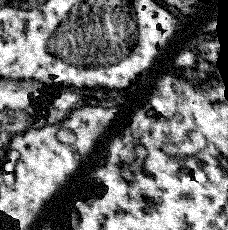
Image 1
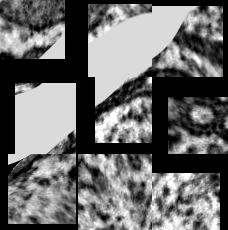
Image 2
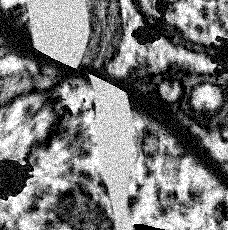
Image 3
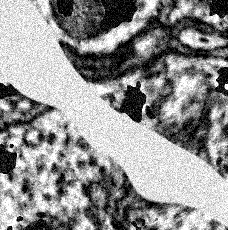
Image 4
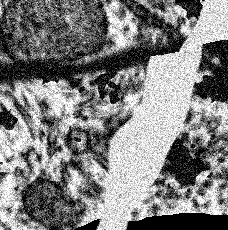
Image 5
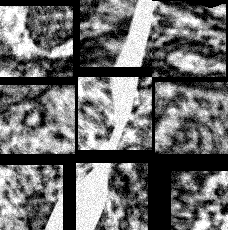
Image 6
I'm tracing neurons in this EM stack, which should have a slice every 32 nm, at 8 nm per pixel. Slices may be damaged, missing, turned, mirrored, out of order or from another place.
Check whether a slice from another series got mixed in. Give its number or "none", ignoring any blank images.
none

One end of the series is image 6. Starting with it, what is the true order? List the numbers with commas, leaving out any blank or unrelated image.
6, 4, 5, 1, 3, 2

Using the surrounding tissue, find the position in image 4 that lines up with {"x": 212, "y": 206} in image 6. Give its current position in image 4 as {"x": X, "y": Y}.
{"x": 143, "y": 214}

